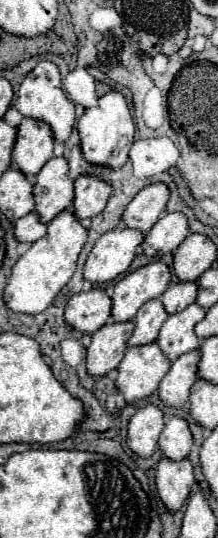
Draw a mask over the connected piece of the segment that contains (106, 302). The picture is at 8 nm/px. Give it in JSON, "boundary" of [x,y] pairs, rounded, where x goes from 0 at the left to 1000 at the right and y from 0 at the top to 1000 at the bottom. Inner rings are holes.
{"boundary":[[[417,537],[399,545],[353,545],[317,556],[298,571],[298,597],[372,619],[436,619],[509,589],[509,556],[463,537]]]}

